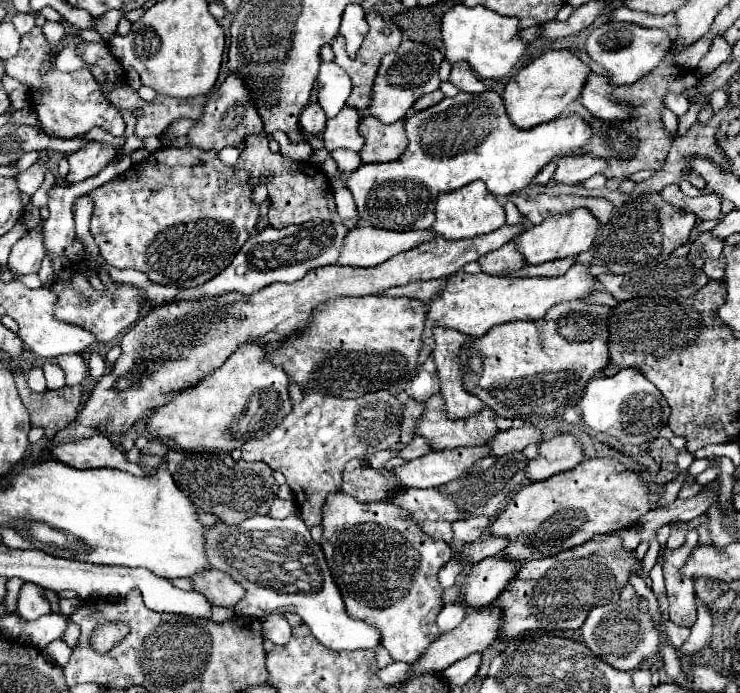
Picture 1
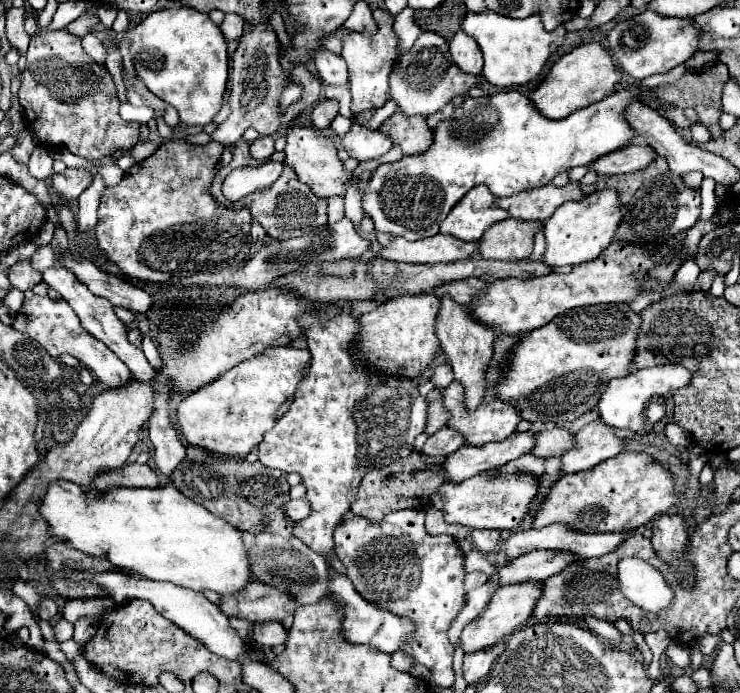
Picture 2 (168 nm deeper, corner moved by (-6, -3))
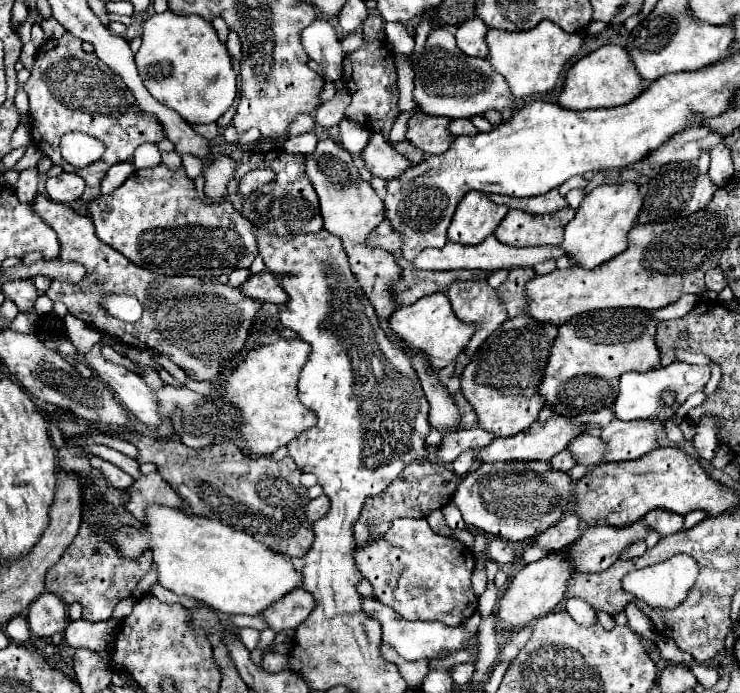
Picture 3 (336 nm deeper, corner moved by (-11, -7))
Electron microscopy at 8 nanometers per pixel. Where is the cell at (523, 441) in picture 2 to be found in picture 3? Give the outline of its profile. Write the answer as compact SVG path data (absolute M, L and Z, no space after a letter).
M551 417L545 423L533 423L523 433L517 433L515 437L495 439L491 445L477 451L475 461L479 463L497 463L497 461L549 461L555 453L567 449L569 441L581 433L579 425L571 425L569 417Z

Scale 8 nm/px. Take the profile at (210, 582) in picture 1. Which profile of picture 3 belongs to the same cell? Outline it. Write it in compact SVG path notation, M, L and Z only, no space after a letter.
M295 587L293 591L285 593L279 601L271 603L259 617L265 619L265 623L273 631L285 631L285 629L295 629L299 623L303 623L309 613L313 611L315 603L311 593L307 593L301 587Z

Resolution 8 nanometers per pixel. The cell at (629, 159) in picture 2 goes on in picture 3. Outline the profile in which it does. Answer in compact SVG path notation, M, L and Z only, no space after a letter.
M685 127L677 135L673 135L667 143L659 149L653 149L643 161L651 165L665 165L665 163L681 163L681 161L695 161L703 151L709 151L713 145L721 143L717 133L711 133L705 127Z

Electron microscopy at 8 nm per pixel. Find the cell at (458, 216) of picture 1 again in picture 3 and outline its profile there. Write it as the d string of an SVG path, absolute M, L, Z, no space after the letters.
M471 191L467 197L463 197L459 209L455 211L449 225L449 241L461 245L479 245L497 229L507 211L507 205L495 205L485 193Z

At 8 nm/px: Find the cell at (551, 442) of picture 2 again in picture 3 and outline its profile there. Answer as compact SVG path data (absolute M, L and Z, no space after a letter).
M581 433L569 443L567 449L573 453L573 459L583 465L599 465L603 459L603 441L597 435Z

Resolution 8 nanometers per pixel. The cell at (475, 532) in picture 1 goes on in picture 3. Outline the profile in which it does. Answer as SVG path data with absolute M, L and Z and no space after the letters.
M495 537L493 541L489 541L489 545L487 545L487 555L489 555L493 561L497 561L497 563L511 563L513 557L515 557L511 543L507 543L507 541L499 539L499 537Z

